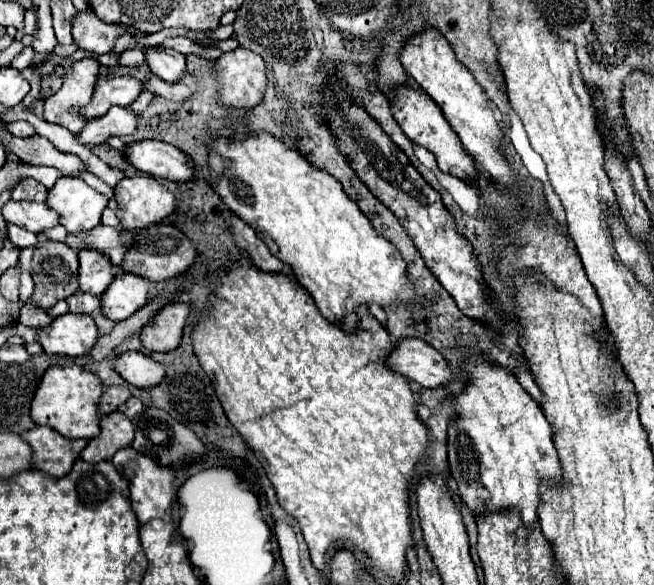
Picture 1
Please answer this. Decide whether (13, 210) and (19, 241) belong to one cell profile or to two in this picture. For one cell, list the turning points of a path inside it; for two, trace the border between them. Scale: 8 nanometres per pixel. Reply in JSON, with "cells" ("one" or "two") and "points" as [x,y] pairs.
{"cells":"two","points":[[7,224],[17,225],[18,227],[21,227],[22,229],[27,229],[29,232],[35,233],[39,236]]}

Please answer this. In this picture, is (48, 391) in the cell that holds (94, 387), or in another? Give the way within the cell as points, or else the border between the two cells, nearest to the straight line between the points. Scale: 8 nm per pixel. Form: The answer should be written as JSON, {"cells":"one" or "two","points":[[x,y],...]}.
{"cells":"one","points":[[76,379]]}

